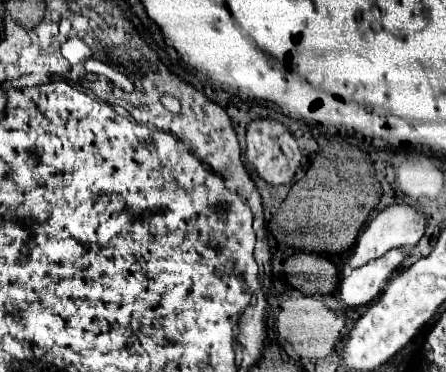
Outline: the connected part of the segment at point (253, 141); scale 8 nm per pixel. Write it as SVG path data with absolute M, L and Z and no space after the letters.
M253 120L247 126L247 162L255 168L255 172L259 174L259 178L263 178L267 184L273 186L281 186L281 184L289 184L291 178L295 176L299 164L301 164L301 150L295 142L295 138L289 134L289 130L275 120Z

